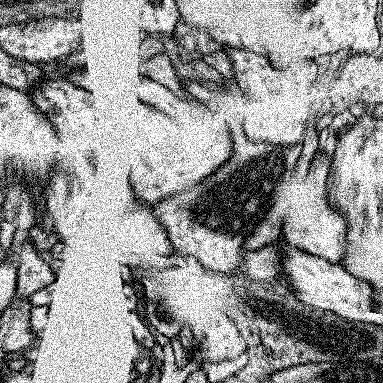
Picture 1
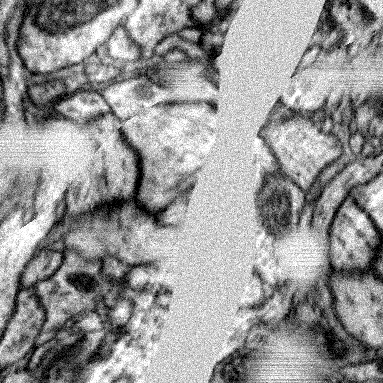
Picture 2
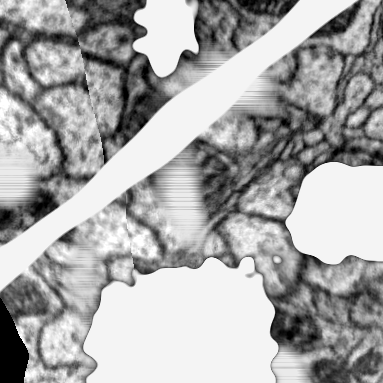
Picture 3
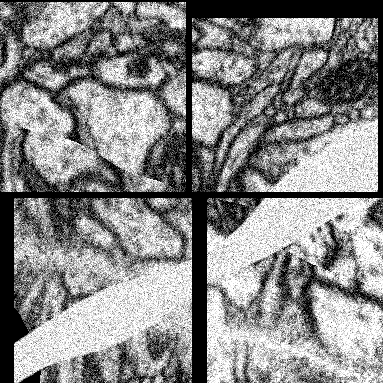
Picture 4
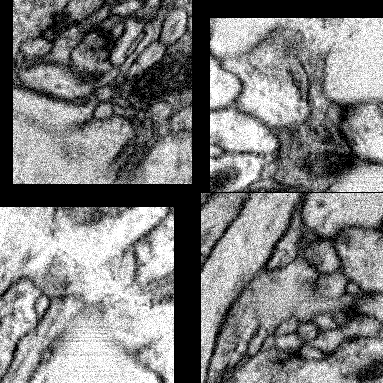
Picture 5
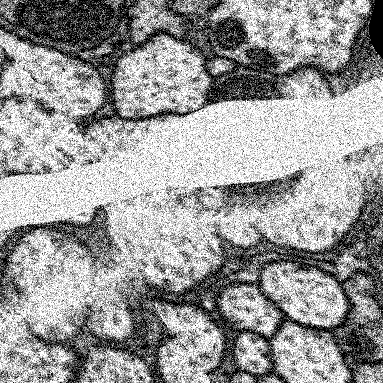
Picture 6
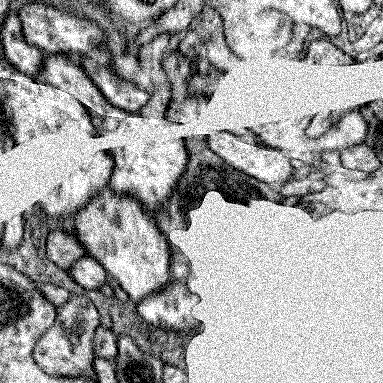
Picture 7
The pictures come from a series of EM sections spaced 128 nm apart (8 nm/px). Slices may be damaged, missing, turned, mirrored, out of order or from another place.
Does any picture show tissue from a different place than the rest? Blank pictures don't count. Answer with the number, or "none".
6

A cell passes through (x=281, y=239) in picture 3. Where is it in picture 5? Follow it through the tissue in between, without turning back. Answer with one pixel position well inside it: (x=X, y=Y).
(x=379, y=134)

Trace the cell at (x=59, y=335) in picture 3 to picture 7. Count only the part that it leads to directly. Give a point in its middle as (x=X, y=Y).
(x=66, y=352)

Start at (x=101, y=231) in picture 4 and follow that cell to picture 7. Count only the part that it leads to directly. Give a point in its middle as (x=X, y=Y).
(x=89, y=274)

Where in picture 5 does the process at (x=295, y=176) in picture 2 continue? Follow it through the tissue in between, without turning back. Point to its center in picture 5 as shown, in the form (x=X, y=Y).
(x=97, y=145)

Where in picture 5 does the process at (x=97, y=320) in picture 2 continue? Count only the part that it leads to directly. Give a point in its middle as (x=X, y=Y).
(x=292, y=343)

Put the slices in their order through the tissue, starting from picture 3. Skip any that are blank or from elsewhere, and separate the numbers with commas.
3, 7, 1, 4, 2, 5

